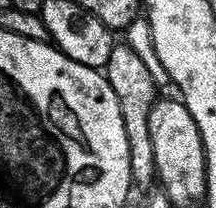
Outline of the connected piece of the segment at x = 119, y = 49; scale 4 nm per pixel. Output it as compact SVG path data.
M124 40L113 45L110 60L106 60L102 73L110 88L114 88L114 97L118 99L118 112L122 112L122 128L126 128L126 144L130 148L130 176L133 187L137 191L147 192L153 189L157 181L154 144L150 140L150 108L158 101L158 87L150 69L146 68L145 61Z

